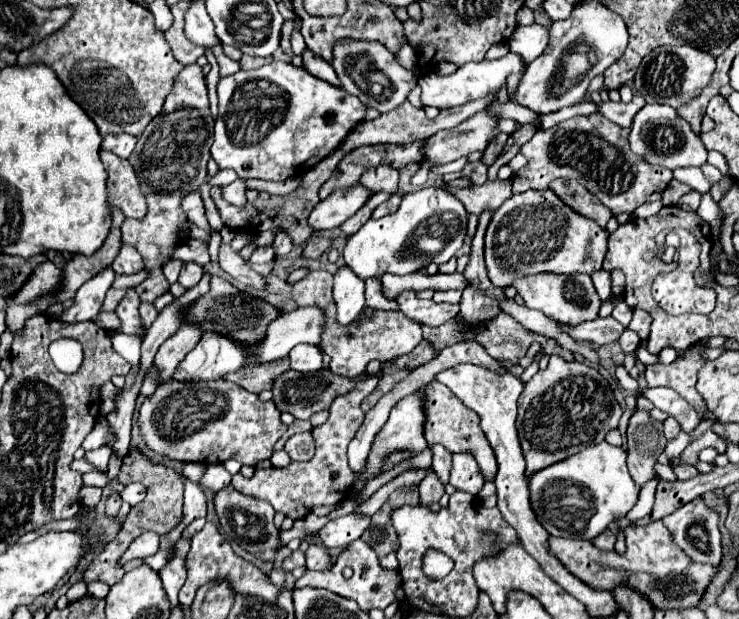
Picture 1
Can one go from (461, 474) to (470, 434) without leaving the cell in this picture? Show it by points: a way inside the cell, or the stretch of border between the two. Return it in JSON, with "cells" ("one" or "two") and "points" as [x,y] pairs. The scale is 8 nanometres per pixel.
{"cells":"two","points":[[453,453],[471,454],[471,456],[473,456],[473,458],[475,458],[475,460],[477,461],[481,474],[484,476],[484,479],[486,481]]}

